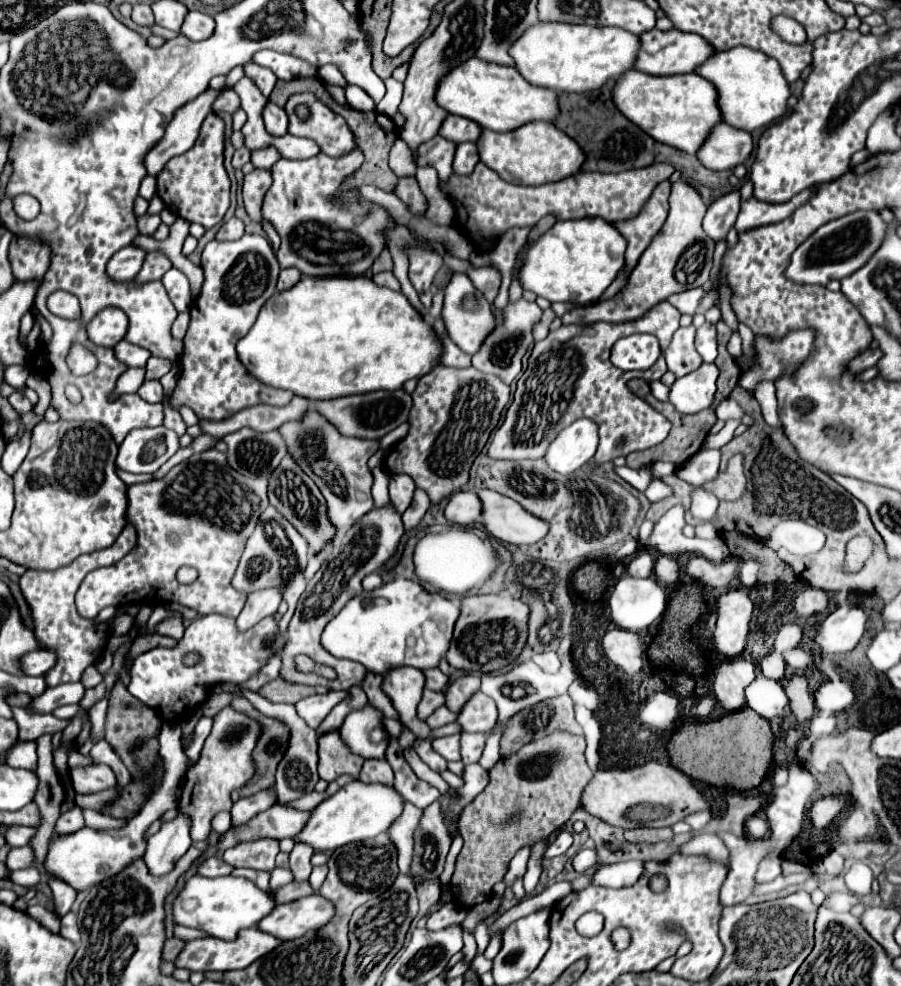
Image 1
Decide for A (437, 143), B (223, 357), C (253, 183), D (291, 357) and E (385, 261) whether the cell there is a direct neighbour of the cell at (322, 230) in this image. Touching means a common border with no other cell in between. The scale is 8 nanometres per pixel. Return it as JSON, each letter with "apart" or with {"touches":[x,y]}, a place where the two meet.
{"A":"apart","B":{"touches":[277,260]},"C":{"touches":[265,193]},"D":{"touches":[334,276]},"E":{"touches":[377,258]}}

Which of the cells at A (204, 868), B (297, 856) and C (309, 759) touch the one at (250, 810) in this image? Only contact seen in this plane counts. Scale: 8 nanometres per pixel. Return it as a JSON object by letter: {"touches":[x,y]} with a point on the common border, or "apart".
{"A":"apart","B":"apart","C":{"touches":[276,793]}}

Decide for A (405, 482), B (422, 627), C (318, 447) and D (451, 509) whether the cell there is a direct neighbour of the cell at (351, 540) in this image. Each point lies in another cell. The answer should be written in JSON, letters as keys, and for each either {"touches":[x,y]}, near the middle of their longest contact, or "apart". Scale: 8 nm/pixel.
{"A":{"touches":[395,508]},"B":{"touches":[329,652]},"C":{"touches":[354,522]},"D":"apart"}

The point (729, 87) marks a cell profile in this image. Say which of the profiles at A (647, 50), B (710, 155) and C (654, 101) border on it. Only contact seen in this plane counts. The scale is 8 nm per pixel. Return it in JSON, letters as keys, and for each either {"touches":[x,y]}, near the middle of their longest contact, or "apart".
{"A":{"touches":[704,60]},"B":{"touches":[734,126]},"C":{"touches":[714,89]}}

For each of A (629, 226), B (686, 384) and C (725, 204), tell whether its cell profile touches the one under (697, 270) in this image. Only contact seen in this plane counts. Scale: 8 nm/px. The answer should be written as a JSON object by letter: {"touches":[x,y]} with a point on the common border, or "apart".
{"A":{"touches":[657,231]},"B":"apart","C":{"touches":[703,227]}}

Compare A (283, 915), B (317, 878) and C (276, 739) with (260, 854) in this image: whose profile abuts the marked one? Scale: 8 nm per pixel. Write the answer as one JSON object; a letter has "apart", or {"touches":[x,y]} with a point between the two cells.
{"A":"apart","B":"apart","C":"apart"}

